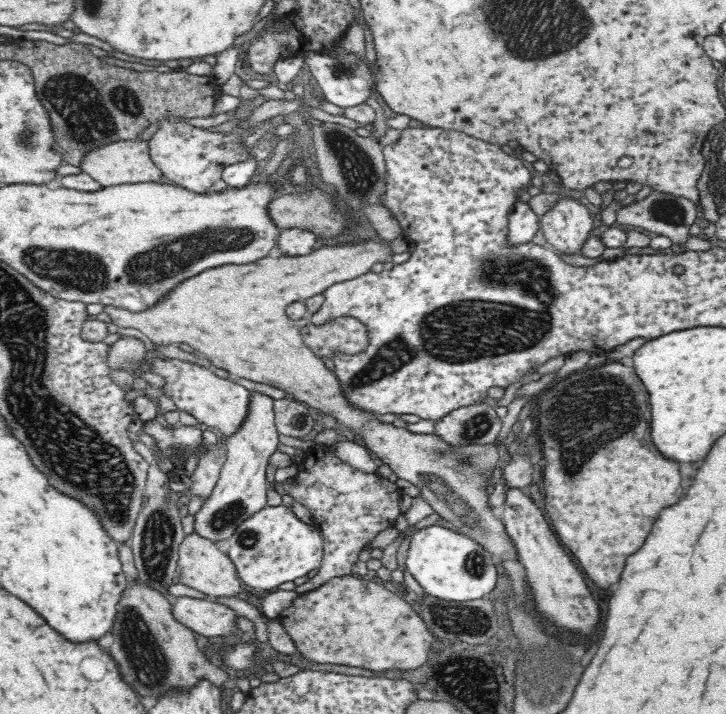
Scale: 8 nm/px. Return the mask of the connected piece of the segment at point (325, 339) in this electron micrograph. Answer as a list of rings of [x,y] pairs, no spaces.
[[[355,318],[332,320],[321,327],[309,323],[300,329],[306,345],[320,358],[331,358],[333,352],[360,353],[367,345],[366,329]]]

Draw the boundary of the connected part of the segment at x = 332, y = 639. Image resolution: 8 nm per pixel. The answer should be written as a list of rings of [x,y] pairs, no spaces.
[[[347,575],[338,579],[330,580],[329,583],[324,584],[320,588],[316,588],[312,592],[300,594],[296,600],[288,607],[282,610],[282,614],[277,618],[283,625],[285,631],[290,635],[290,638],[296,643],[297,652],[308,660],[318,662],[318,664],[340,664],[342,666],[355,666],[366,668],[371,671],[390,670],[391,668],[398,670],[408,670],[418,668],[428,656],[431,648],[434,648],[434,640],[436,638],[431,632],[422,624],[422,620],[418,618],[416,611],[400,596],[392,591],[386,589],[384,583],[376,579],[368,579],[367,577],[360,579],[359,576]]]

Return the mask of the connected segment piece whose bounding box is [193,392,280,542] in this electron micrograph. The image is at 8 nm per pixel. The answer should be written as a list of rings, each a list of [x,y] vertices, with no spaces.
[[[251,392],[250,395],[250,416],[234,437],[227,438],[228,461],[224,464],[210,496],[193,515],[195,533],[211,542],[228,540],[239,524],[267,508],[266,472],[269,459],[280,444],[279,432],[273,415],[274,399],[260,392]]]

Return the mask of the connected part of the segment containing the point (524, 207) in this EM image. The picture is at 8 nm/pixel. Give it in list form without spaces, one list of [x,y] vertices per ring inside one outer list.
[[[528,197],[518,200],[509,216],[510,243],[530,242],[540,229],[540,217],[530,207]]]

